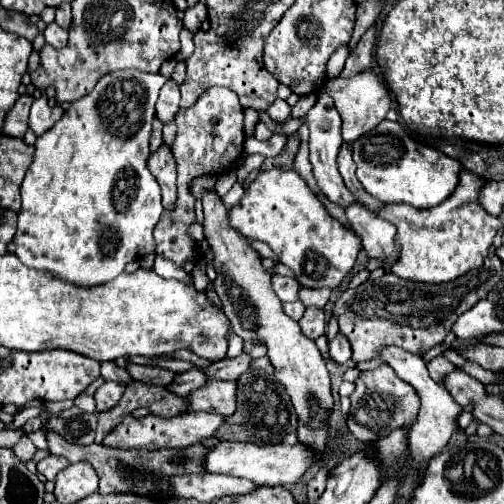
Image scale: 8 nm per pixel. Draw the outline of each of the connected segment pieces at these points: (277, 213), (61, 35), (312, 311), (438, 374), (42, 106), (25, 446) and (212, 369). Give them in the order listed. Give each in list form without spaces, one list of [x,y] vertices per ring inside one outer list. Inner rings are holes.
[[[285,168],[261,170],[257,178],[245,188],[245,194],[239,204],[229,210],[229,224],[235,230],[243,232],[249,240],[265,242],[277,254],[277,260],[295,272],[295,276],[305,288],[337,288],[341,280],[351,272],[361,250],[355,232],[345,230],[335,218],[331,218],[325,210],[325,204],[317,198],[313,190],[309,190],[307,182],[295,170]]]
[[[51,22],[51,24],[47,24],[47,28],[45,28],[45,40],[47,40],[47,44],[51,44],[51,46],[55,46],[55,48],[63,48],[65,44],[67,44],[67,30],[63,30],[59,24],[55,24],[55,22]]]
[[[307,308],[303,318],[299,320],[299,326],[303,330],[303,334],[311,340],[315,340],[317,336],[321,336],[325,332],[325,314],[321,308]]]
[[[435,356],[431,362],[427,362],[427,370],[429,370],[429,376],[431,376],[435,382],[441,382],[447,372],[455,370],[455,366],[453,366],[445,356]]]
[[[43,94],[39,100],[33,102],[27,124],[29,124],[29,128],[31,128],[37,136],[41,136],[41,134],[47,132],[61,116],[63,116],[63,110],[61,110],[59,106],[49,106],[47,96]]]
[[[23,436],[23,440],[13,448],[13,452],[15,452],[15,456],[17,456],[21,462],[29,462],[29,460],[33,460],[37,448],[35,448],[33,442],[29,440],[29,436]]]
[[[241,354],[237,358],[225,358],[221,362],[209,364],[203,368],[203,372],[209,376],[209,380],[237,380],[237,376],[247,370],[247,364],[251,362],[251,356]]]

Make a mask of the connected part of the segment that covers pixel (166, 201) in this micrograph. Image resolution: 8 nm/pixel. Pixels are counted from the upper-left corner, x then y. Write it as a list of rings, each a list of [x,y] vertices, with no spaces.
[[[161,146],[157,152],[149,156],[149,170],[155,176],[155,180],[161,186],[163,194],[163,208],[173,210],[177,200],[177,172],[175,172],[175,158],[171,156],[171,150],[167,146]]]

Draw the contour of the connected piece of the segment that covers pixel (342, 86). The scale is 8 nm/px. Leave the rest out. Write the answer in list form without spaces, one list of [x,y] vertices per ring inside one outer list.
[[[367,68],[355,76],[349,78],[337,78],[337,80],[327,80],[325,88],[323,88],[333,100],[335,100],[335,108],[341,114],[343,126],[341,126],[341,136],[345,142],[353,142],[357,140],[363,132],[367,132],[367,128],[375,128],[375,124],[379,124],[379,120],[385,118],[385,114],[391,108],[391,98],[387,88],[383,86],[383,82],[379,80],[379,76]]]

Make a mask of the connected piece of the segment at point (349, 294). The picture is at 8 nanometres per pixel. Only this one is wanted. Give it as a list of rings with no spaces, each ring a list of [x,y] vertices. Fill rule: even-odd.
[[[489,252],[481,268],[471,270],[457,280],[443,284],[423,284],[403,280],[391,272],[379,280],[367,280],[355,290],[345,290],[333,306],[333,314],[339,320],[339,332],[347,336],[353,348],[351,360],[365,362],[379,354],[379,348],[399,346],[403,350],[419,354],[419,348],[429,350],[445,340],[455,320],[473,308],[487,292],[499,282],[501,260],[495,252]]]

